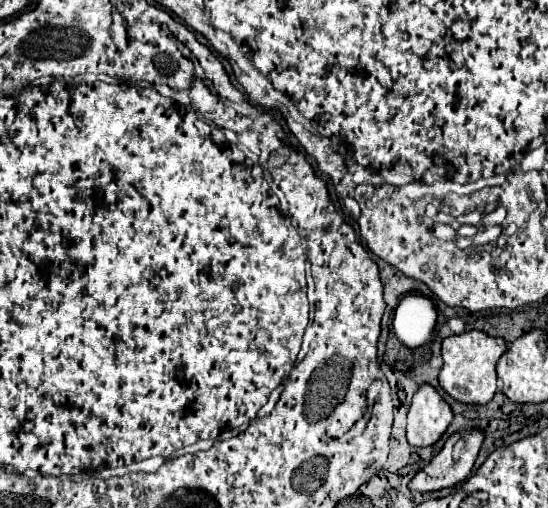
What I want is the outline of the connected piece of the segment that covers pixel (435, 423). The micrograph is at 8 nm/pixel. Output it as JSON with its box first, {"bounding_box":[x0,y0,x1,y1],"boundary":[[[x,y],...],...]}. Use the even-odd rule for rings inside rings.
{"bounding_box":[406,385,450,447],"boundary":[[[420,385],[408,411],[406,439],[412,447],[430,447],[444,435],[450,421],[450,405],[436,393],[432,385]]]}

